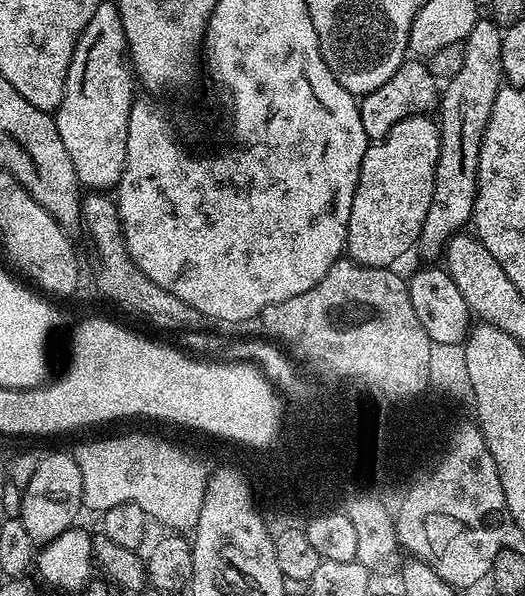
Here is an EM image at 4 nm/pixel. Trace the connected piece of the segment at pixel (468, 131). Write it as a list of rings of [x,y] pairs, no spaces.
[[[477,18],[464,40],[465,60],[462,69],[447,80],[438,99],[440,124],[440,156],[434,177],[434,197],[430,197],[430,209],[426,221],[422,221],[422,233],[418,252],[424,261],[436,261],[444,254],[445,246],[455,235],[461,234],[471,224],[476,200],[478,177],[478,153],[490,113],[494,109],[494,97],[498,97],[504,83],[502,73],[503,30],[491,18]]]

